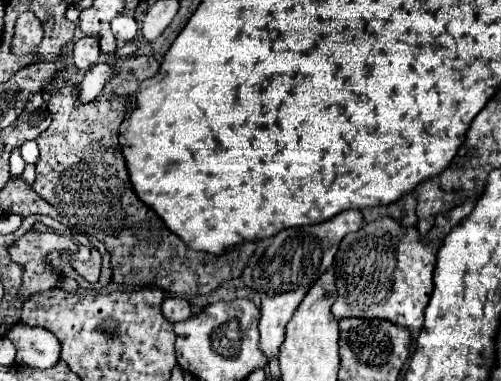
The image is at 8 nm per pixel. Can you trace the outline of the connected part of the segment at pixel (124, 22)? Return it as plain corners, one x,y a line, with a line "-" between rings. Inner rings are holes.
116,16
116,18
112,20
112,32
114,32
116,40
118,40
120,44
124,44
124,42
130,42
130,40
134,40
134,38
138,36
138,24
136,24
134,18

